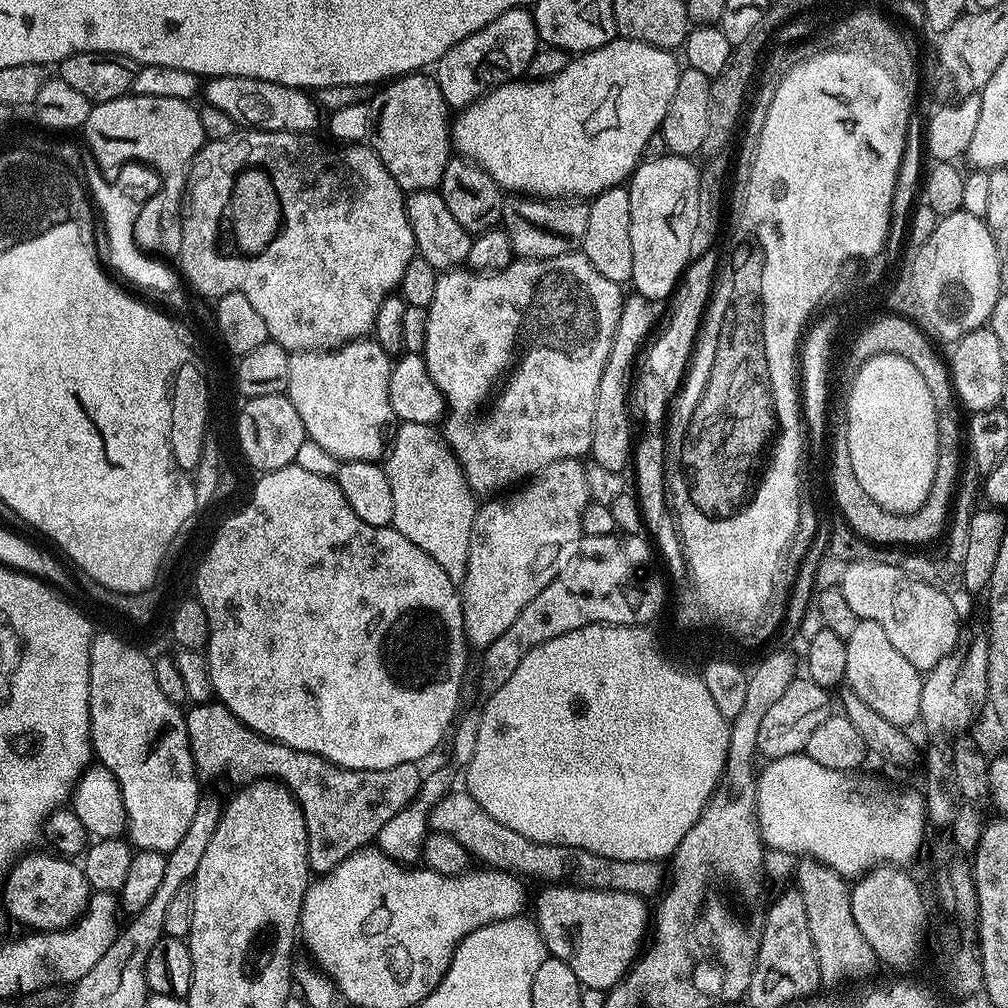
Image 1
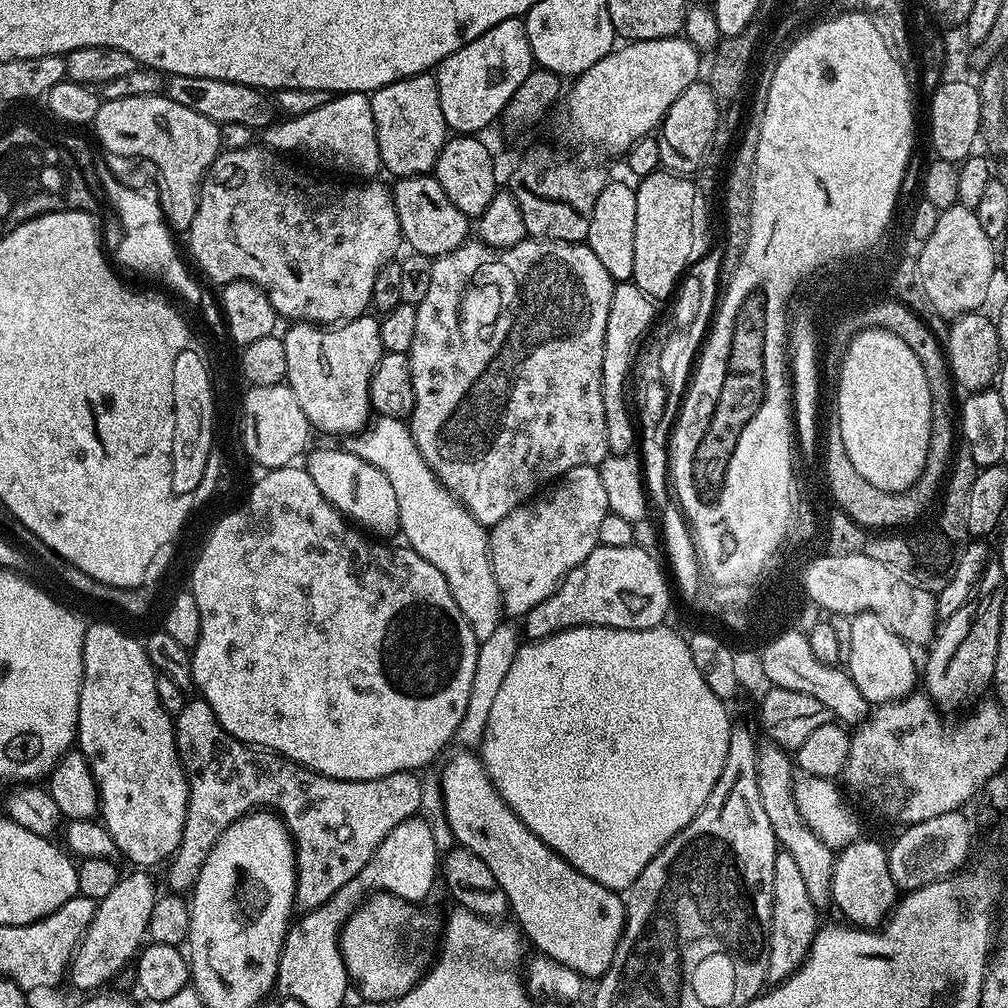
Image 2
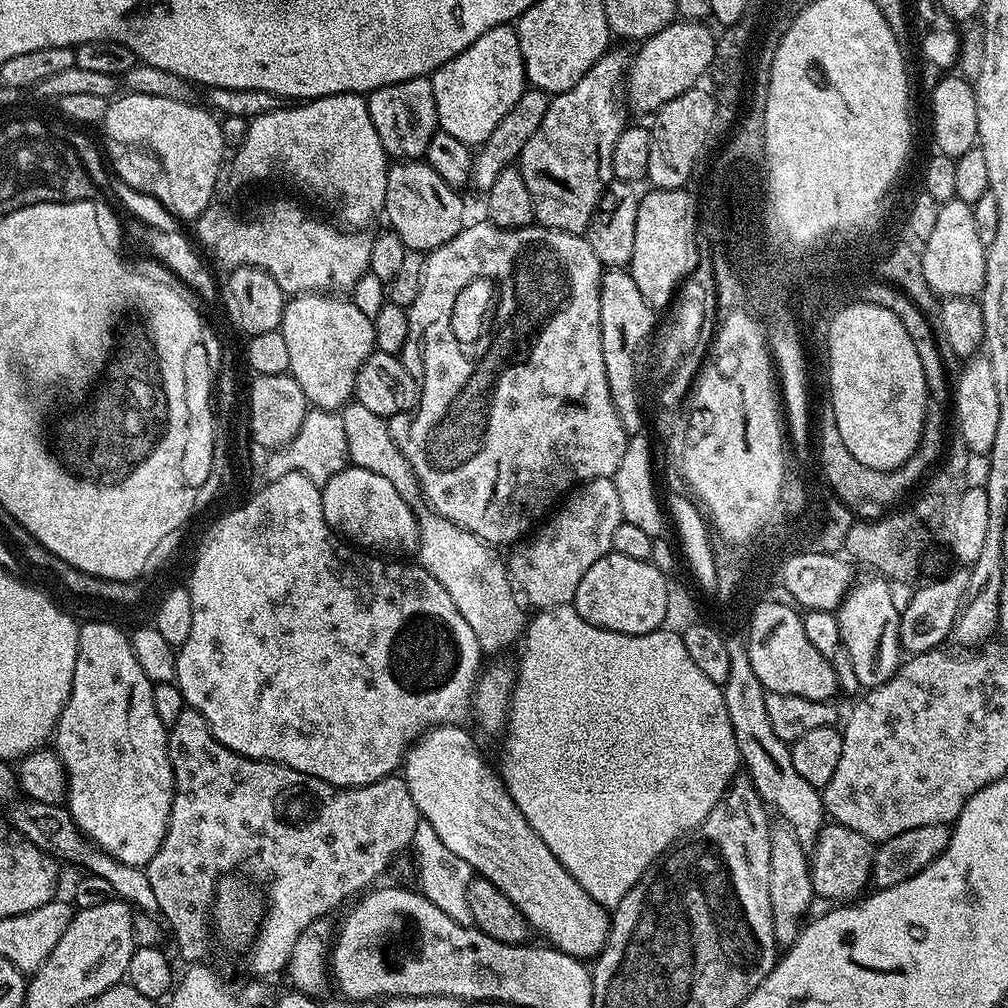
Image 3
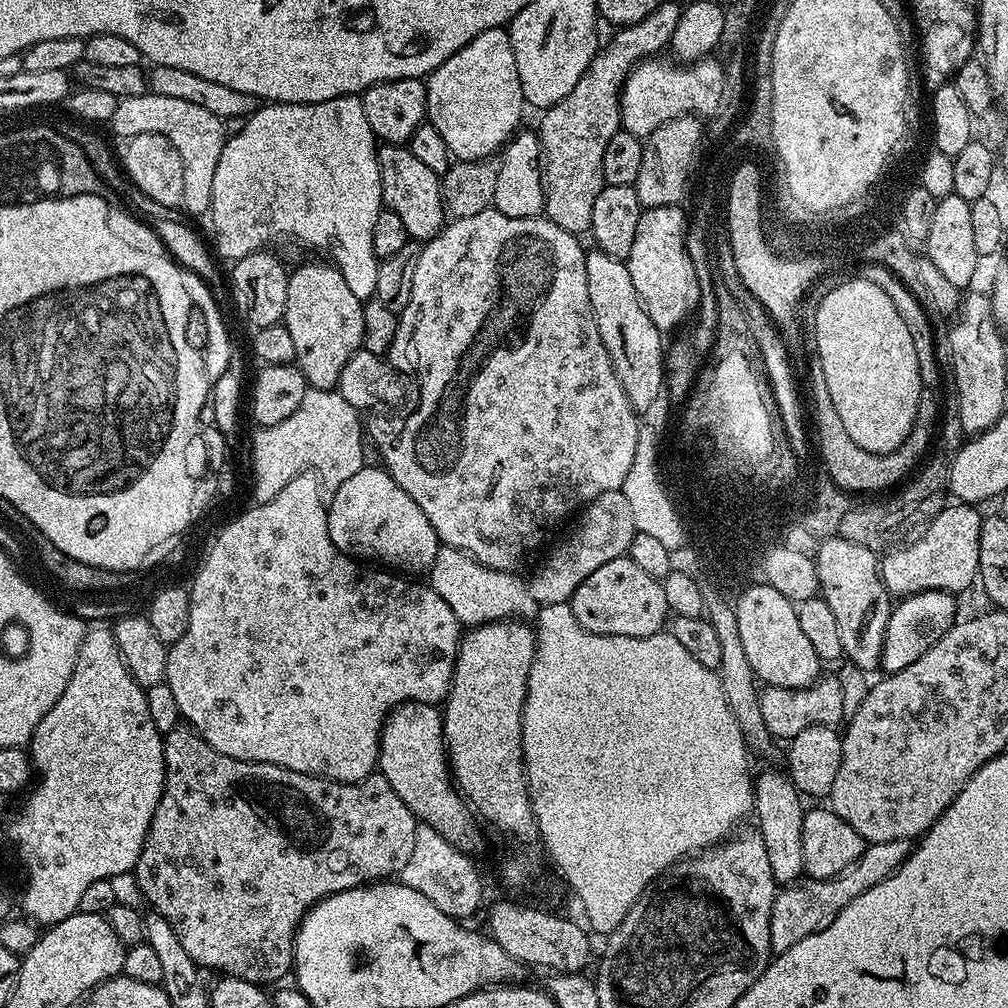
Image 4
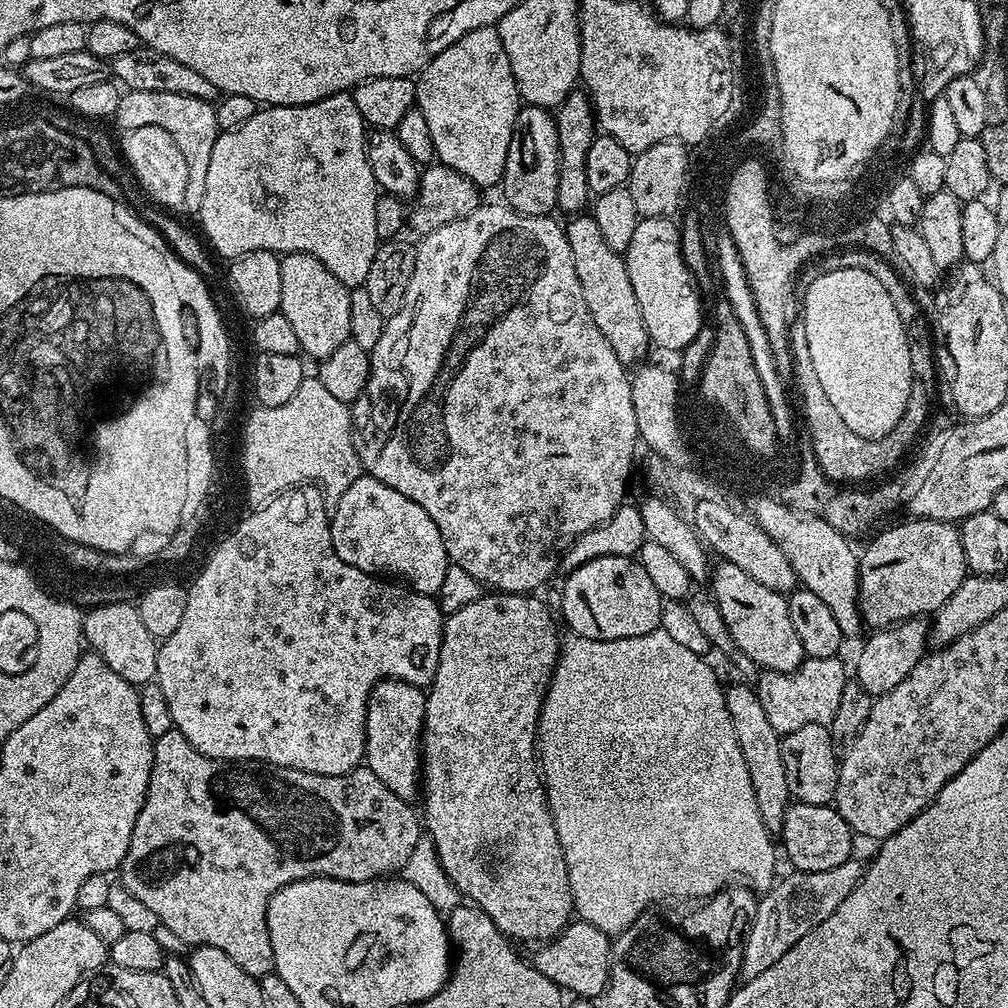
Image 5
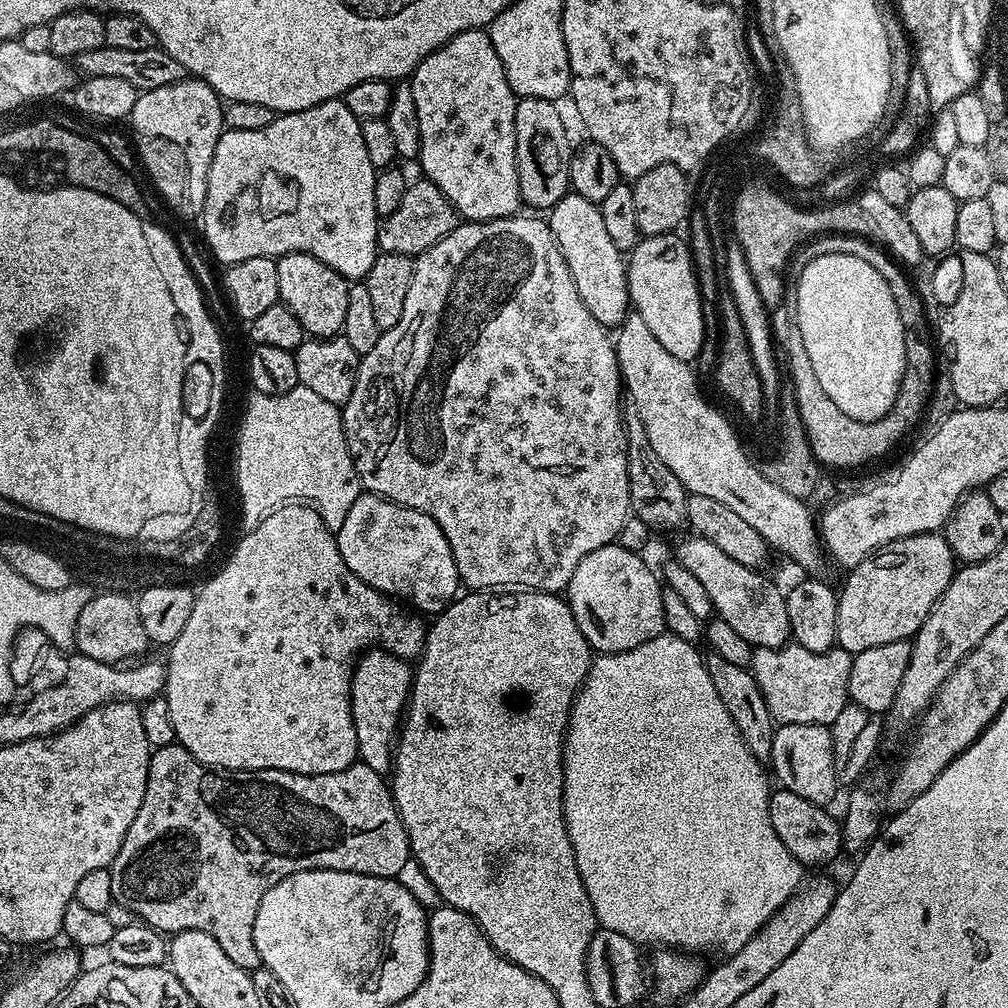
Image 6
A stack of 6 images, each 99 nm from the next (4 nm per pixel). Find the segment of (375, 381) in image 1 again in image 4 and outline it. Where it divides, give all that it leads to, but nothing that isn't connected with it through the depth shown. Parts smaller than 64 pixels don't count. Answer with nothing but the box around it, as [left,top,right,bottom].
[283,263,364,389]

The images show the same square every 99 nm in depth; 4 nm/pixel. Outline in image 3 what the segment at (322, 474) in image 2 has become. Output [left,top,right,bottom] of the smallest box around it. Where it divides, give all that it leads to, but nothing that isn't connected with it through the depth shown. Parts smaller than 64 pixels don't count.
[320,466,420,554]

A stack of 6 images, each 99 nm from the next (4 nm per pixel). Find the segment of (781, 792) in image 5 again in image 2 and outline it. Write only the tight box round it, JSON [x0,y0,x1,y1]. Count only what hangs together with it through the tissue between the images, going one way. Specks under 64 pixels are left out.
[768,850,818,986]

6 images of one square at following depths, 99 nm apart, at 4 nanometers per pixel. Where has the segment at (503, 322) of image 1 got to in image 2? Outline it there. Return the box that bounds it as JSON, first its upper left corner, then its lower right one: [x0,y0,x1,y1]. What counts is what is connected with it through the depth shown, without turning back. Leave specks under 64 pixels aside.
[408,238,613,526]

